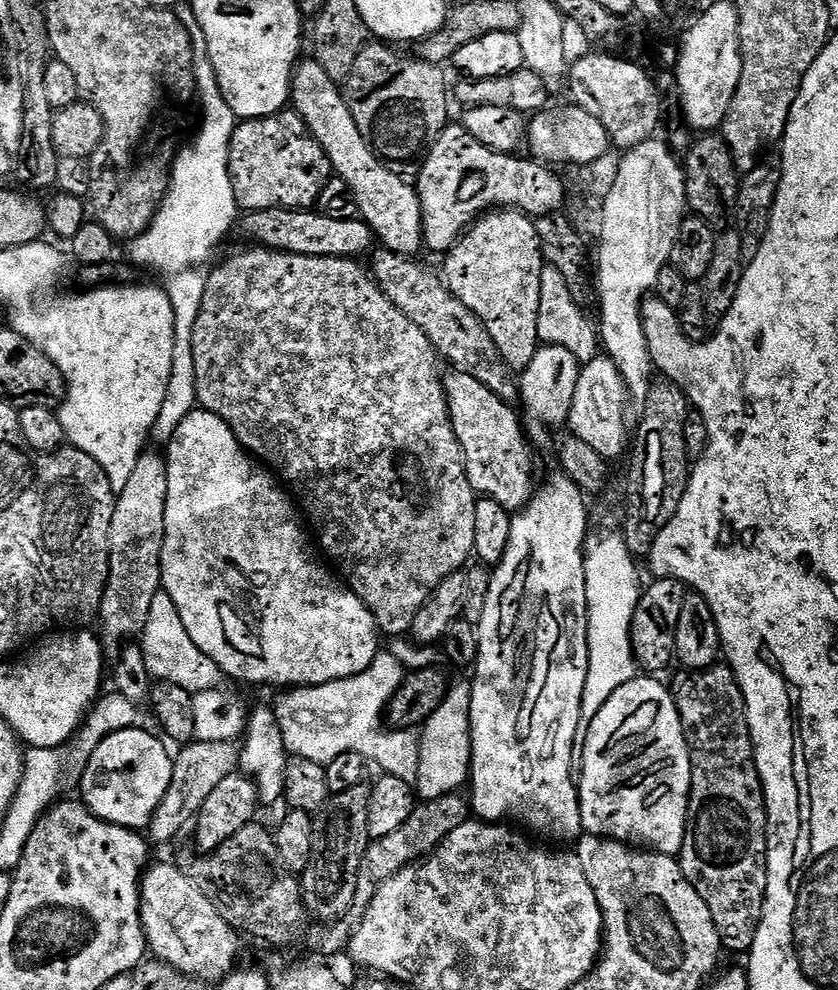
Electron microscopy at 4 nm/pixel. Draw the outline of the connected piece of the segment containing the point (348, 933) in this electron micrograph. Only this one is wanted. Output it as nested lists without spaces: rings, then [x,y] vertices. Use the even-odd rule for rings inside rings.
[[[451,792],[449,796],[443,796],[437,800],[426,800],[417,803],[416,809],[410,814],[410,818],[406,818],[406,822],[402,822],[402,826],[398,826],[398,830],[394,830],[389,834],[387,839],[392,844],[392,860],[388,856],[384,856],[380,860],[380,856],[376,853],[376,848],[369,846],[366,850],[366,854],[362,858],[362,866],[358,870],[358,890],[354,890],[354,902],[350,902],[350,910],[343,918],[339,920],[331,921],[321,932],[313,931],[312,944],[316,947],[317,957],[328,958],[324,956],[336,956],[339,952],[343,953],[348,947],[348,941],[352,938],[352,929],[357,928],[360,925],[360,919],[366,914],[366,910],[370,906],[370,902],[374,898],[376,889],[380,887],[380,883],[383,880],[388,880],[394,871],[394,865],[396,868],[407,868],[408,865],[417,863],[432,855],[432,851],[441,844],[444,839],[448,837],[454,830],[458,830],[458,826],[465,824],[470,818],[470,800],[467,795],[461,794],[460,792]]]

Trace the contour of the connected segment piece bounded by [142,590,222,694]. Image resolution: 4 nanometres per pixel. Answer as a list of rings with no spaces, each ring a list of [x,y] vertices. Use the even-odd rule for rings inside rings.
[[[162,590],[156,592],[154,602],[150,602],[150,614],[146,618],[142,633],[142,647],[146,670],[151,672],[157,681],[174,682],[194,694],[210,690],[221,683],[222,676],[216,663],[206,654],[202,654],[198,646],[194,646],[194,638],[186,634],[186,626],[178,615],[178,606],[174,606],[174,598],[170,598],[170,594]]]

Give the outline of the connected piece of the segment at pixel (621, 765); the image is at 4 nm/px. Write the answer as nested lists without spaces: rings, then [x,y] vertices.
[[[652,674],[637,675],[636,679],[626,682],[626,686],[618,686],[614,694],[606,698],[602,710],[586,725],[582,753],[585,762],[578,791],[584,832],[589,836],[631,842],[664,856],[679,857],[688,821],[692,767],[671,687]]]

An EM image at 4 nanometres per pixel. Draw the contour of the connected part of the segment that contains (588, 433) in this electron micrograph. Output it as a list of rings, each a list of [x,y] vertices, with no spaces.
[[[604,354],[587,361],[581,367],[574,402],[571,403],[571,414],[568,416],[569,431],[574,436],[581,438],[586,445],[593,447],[604,459],[610,462],[615,461],[614,458],[618,457],[626,446],[625,410],[628,410],[627,388],[616,364]]]

